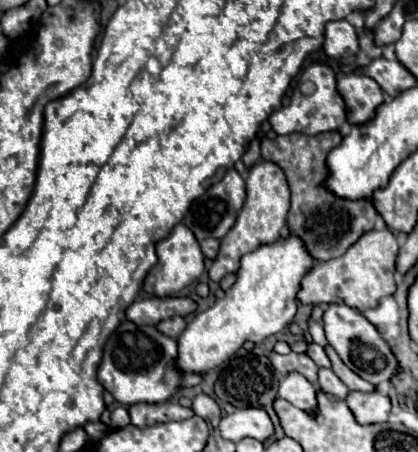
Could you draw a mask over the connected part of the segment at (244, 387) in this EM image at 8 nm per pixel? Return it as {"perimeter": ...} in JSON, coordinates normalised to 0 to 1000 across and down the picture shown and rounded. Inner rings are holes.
{"perimeter":[[[603,779],[603,783],[569,788],[569,792],[550,796],[541,805],[541,814],[526,819],[512,863],[526,885],[555,894],[560,903],[627,903],[627,907],[636,907],[646,916],[646,925],[656,929],[656,938],[665,938],[660,916],[651,907],[651,885],[660,876],[660,836],[656,836],[646,796],[636,788],[612,788]]]}

